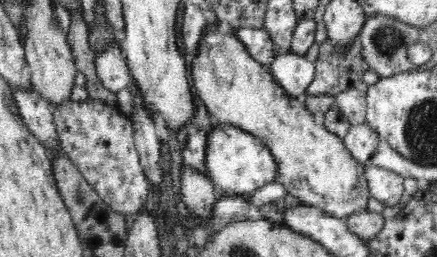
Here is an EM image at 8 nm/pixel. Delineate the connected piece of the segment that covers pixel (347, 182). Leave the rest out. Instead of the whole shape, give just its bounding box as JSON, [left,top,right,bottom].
[190,23,371,219]

